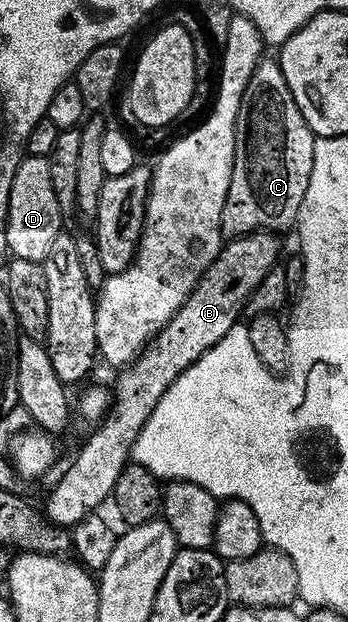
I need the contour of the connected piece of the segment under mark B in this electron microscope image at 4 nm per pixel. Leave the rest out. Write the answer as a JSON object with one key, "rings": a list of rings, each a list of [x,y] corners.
{"rings":[[[261,231],[231,238],[202,274],[196,290],[188,296],[182,308],[156,332],[132,364],[119,370],[114,400],[104,420],[85,439],[84,446],[69,463],[64,478],[49,491],[48,502],[42,506],[43,516],[53,526],[73,527],[88,514],[95,514],[100,509],[99,505],[111,498],[118,475],[122,475],[124,466],[129,464],[132,445],[146,419],[150,419],[158,399],[162,399],[170,383],[174,383],[186,367],[214,347],[214,343],[218,343],[230,327],[238,324],[244,313],[244,304],[258,283],[262,283],[268,272],[277,268],[281,257],[280,241],[276,237],[279,236],[275,232]]]}

